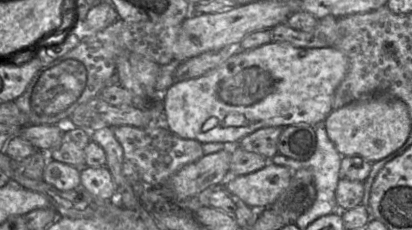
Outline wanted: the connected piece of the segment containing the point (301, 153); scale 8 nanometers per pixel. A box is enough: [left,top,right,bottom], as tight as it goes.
[278,123,316,160]

